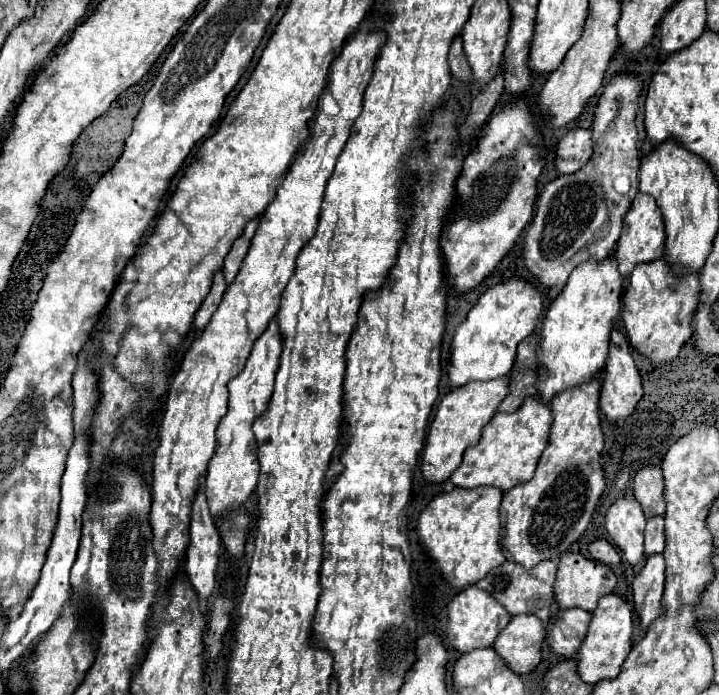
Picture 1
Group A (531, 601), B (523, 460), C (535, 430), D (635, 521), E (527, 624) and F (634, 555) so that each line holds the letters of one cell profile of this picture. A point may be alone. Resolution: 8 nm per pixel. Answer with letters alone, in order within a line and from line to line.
A
B C
D F
E

